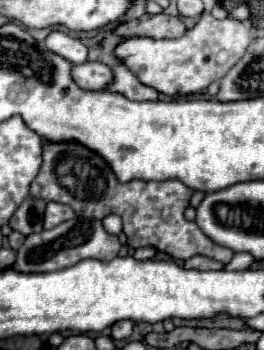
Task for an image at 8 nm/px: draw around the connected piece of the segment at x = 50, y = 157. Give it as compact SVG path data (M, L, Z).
M47 141L43 145L43 165L41 171L37 173L35 181L31 183L31 195L43 201L57 201L57 203L67 203L79 217L93 217L93 219L105 219L107 215L115 213L123 219L123 233L127 235L127 243L133 249L153 245L159 251L165 251L173 259L187 261L193 255L205 255L211 259L217 259L221 263L229 263L233 257L233 251L227 247L221 247L213 243L193 221L187 221L183 217L183 211L189 207L189 199L193 195L193 189L183 185L177 179L171 181L129 181L129 183L119 183L113 169L109 163L97 155L95 151L87 149L79 141L61 141L61 143L51 143Z

